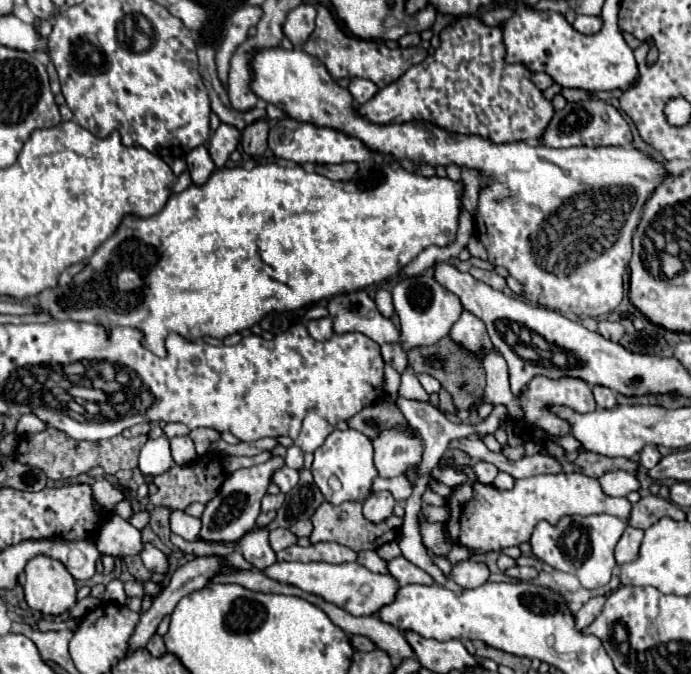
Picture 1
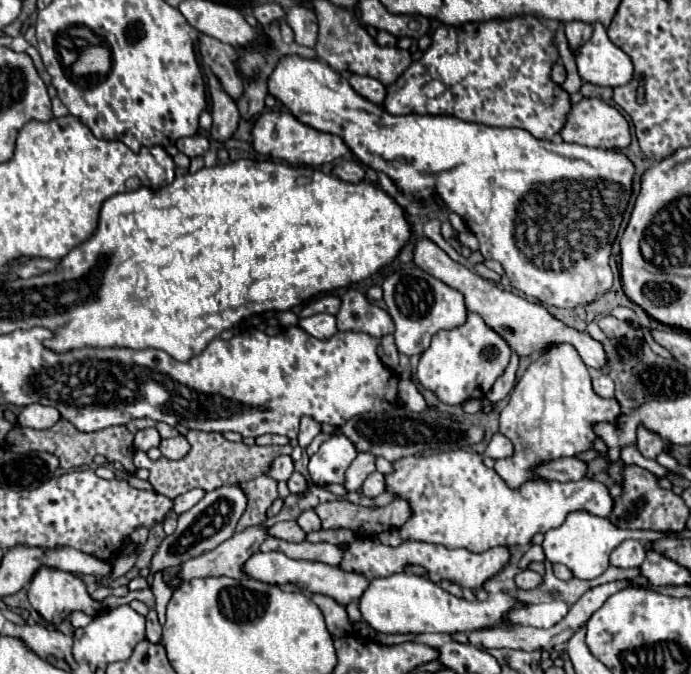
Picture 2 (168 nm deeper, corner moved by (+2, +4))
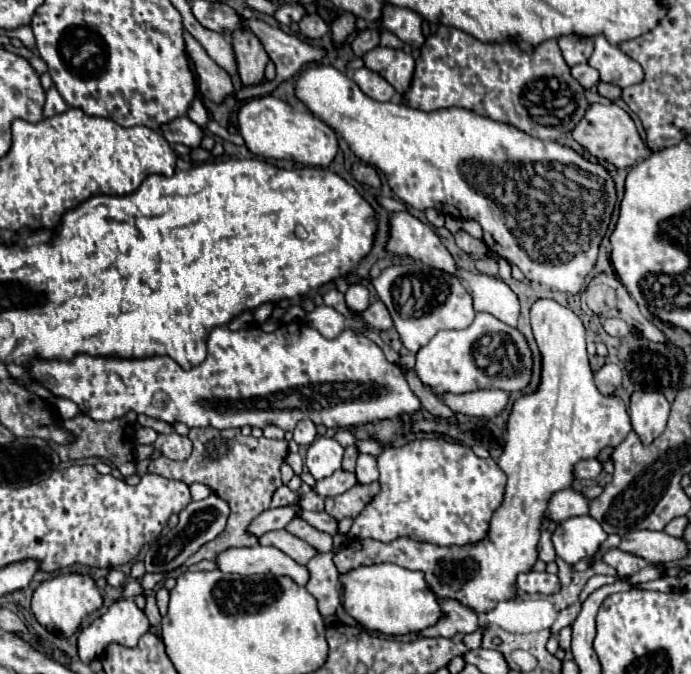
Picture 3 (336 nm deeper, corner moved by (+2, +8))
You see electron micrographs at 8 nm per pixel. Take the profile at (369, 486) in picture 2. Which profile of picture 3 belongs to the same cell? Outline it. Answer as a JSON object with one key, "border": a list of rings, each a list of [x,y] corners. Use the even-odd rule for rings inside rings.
{"border":[[[360,453],[356,461],[356,479],[358,483],[372,483],[378,481],[378,467],[376,467],[376,457]]]}

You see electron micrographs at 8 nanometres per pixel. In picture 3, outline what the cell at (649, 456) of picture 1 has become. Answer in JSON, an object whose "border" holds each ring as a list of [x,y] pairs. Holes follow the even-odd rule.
{"border":[[[634,391],[630,395],[628,415],[632,429],[638,433],[644,445],[652,443],[664,429],[670,413],[670,403],[656,391]]]}

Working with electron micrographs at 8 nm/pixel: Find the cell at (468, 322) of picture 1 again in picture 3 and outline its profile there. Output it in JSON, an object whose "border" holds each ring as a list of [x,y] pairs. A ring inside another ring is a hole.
{"border":[[[476,313],[474,323],[462,331],[438,331],[428,345],[416,353],[416,373],[436,393],[468,393],[476,389],[520,391],[532,379],[532,351],[526,337],[488,313]]]}

